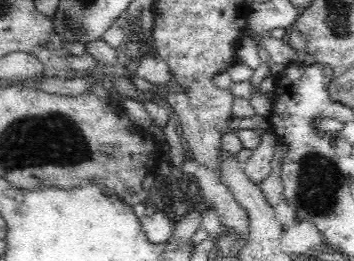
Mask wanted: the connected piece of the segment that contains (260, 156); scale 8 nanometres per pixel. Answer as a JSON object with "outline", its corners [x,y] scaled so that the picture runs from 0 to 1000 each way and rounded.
{"outline":[[[751,502],[737,521],[734,552],[715,575],[706,605],[689,625],[686,655],[723,713],[763,667],[774,559],[785,544],[771,506]]]}

